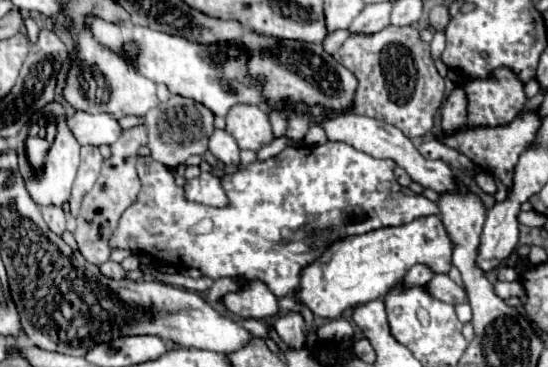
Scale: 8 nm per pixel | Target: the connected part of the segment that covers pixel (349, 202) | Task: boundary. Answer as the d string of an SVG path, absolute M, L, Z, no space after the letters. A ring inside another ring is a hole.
M327 141L323 145L297 145L297 147L287 147L283 149L279 155L275 157L269 157L265 161L253 161L251 165L247 165L245 169L239 169L235 173L229 173L229 203L225 207L203 207L203 205L197 205L197 203L189 203L185 197L183 197L183 189L175 185L175 179L171 175L171 171L163 165L159 165L153 157L139 157L137 159L137 173L139 173L139 179L141 179L141 193L139 193L139 199L137 203L133 203L121 217L119 221L119 227L115 231L115 235L111 237L111 245L117 247L117 249L133 249L133 251L139 251L139 253L147 253L153 257L155 263L169 263L169 265L175 265L175 267L195 267L199 269L203 275L211 277L211 279L221 279L221 277L243 277L245 281L263 281L267 285L267 289L271 293L275 293L275 297L285 297L289 295L297 285L299 285L299 277L301 277L301 269L305 269L307 265L315 263L321 253L331 247L335 241L341 241L345 237L351 237L351 235L363 235L363 233L369 233L369 231L375 231L375 229L383 229L383 227L397 227L397 225L405 225L405 223L411 223L413 219L419 219L419 217L425 217L425 215L439 215L439 207L435 201L429 201L427 197L423 195L415 195L411 189L403 189L401 185L397 185L395 181L395 175L393 175L393 169L395 169L395 163L391 159L375 159L367 153L361 153L357 151L355 147L347 145L347 143L339 143L339 141ZM201 219L211 219L213 221L213 227L209 233L193 233L193 227L201 221Z

